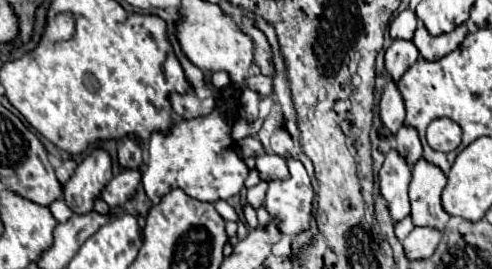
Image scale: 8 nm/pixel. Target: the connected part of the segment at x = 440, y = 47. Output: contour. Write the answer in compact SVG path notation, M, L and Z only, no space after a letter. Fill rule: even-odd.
M419 23L417 31L415 31L415 37L413 37L413 43L419 49L423 59L437 61L437 59L445 57L447 53L455 51L463 43L465 35L467 35L467 27L465 25L459 25L451 33L443 33L443 35L435 37L435 35L427 33L423 23Z

